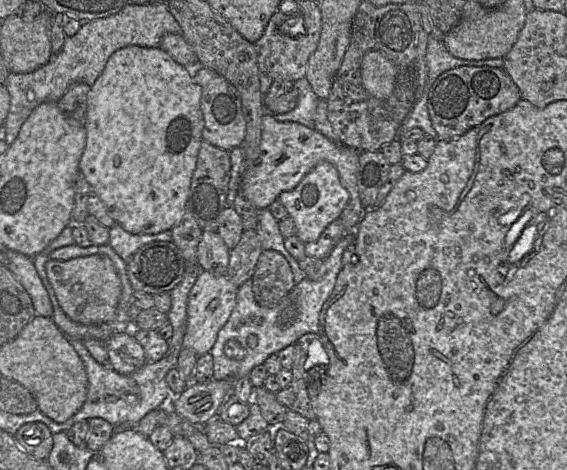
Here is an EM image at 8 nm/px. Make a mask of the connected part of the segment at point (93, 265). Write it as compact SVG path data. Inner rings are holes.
M95 254L70 260L49 259L46 271L60 307L71 320L96 324L115 318L122 284L114 263L107 255Z

